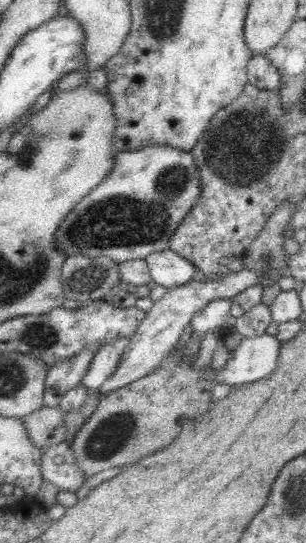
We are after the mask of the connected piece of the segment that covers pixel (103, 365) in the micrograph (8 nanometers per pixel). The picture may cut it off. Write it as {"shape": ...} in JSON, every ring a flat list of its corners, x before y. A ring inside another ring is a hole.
{"shape":[[120,338,118,341,99,347,78,385,84,386,86,389,98,391,99,387,115,370,128,344,128,338]]}

